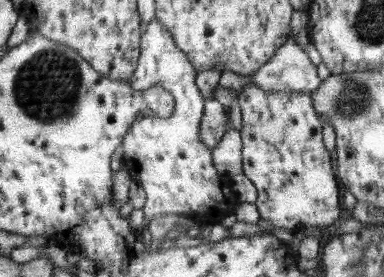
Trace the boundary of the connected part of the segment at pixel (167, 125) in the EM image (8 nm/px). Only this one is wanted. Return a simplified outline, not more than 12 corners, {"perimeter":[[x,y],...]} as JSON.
{"perimeter":[[153,18],[135,90],[176,100],[134,123],[123,162],[145,218],[217,222],[237,208],[201,141],[198,69]]}

